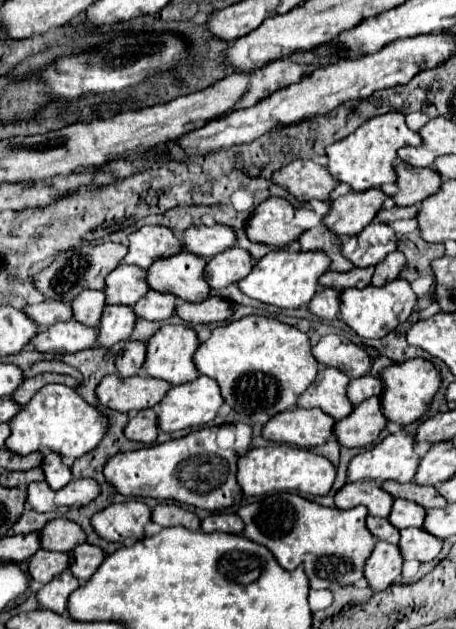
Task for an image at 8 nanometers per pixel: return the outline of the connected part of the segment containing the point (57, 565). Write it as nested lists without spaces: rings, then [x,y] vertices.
[[[38,550],[30,560],[28,560],[28,572],[36,582],[48,584],[54,576],[62,574],[70,566],[68,554],[62,552],[48,552],[48,550]]]

